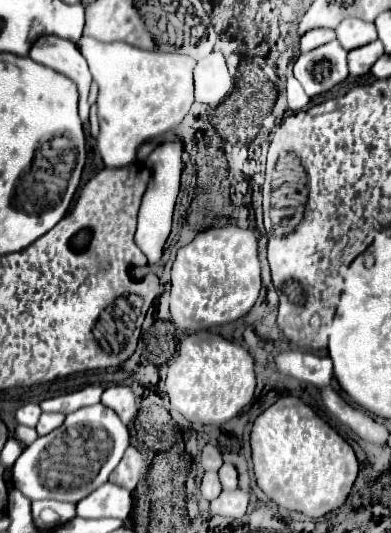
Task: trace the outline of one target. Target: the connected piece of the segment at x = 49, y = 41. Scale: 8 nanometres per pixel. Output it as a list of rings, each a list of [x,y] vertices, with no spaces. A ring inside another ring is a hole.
[[[41,35],[33,43],[29,57],[45,67],[51,67],[51,69],[63,73],[65,77],[69,77],[77,85],[79,117],[81,117],[83,127],[87,127],[89,125],[87,95],[89,95],[89,85],[91,85],[91,73],[89,73],[87,61],[83,59],[77,45],[67,39],[59,39],[55,35]]]

